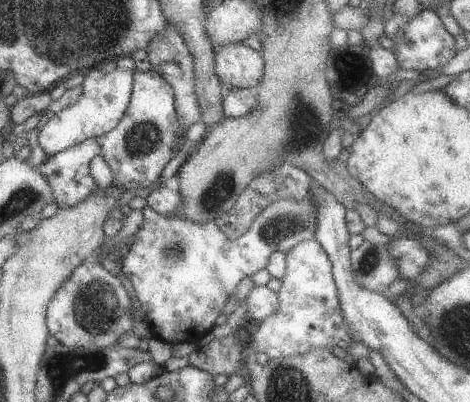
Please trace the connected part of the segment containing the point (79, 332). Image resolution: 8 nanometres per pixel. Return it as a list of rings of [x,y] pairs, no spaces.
[[[93,255],[80,263],[52,295],[46,318],[48,332],[68,348],[108,348],[135,329],[135,316],[125,286],[117,276],[95,263]]]

